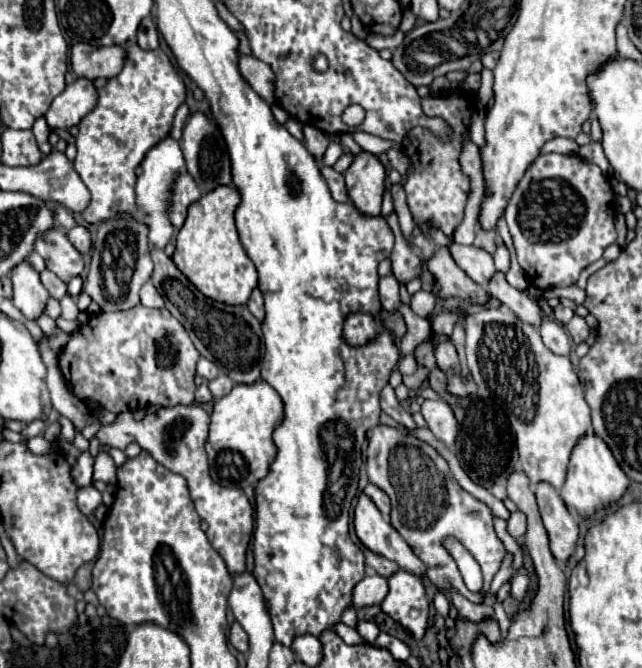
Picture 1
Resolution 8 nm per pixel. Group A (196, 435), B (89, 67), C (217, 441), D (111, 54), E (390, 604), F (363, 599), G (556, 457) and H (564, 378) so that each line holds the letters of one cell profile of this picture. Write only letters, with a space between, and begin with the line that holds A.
A
B D
C
E
F
G H

